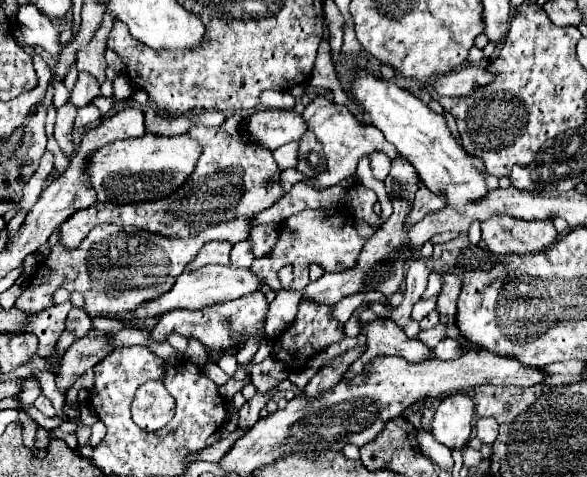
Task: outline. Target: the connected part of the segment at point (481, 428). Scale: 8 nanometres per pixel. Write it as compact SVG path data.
M480 418L476 422L476 436L484 442L484 444L492 444L498 436L498 422L494 418Z

